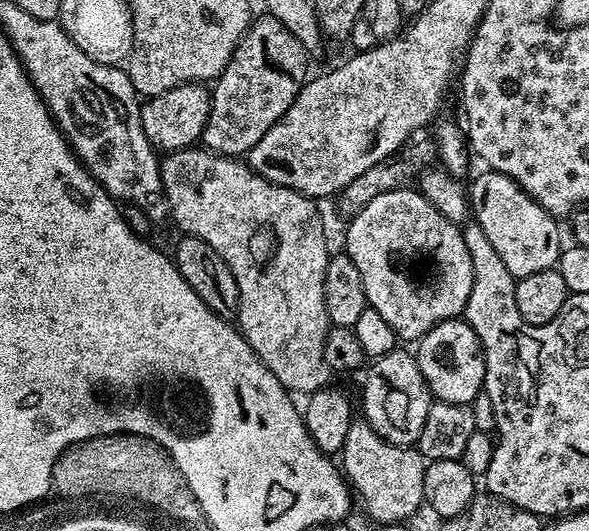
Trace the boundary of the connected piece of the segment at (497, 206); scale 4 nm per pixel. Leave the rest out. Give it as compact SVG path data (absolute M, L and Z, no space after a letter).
M483 171L473 184L467 187L472 218L487 233L495 253L503 265L518 280L527 273L539 273L548 267L556 268L557 259L563 250L558 220L548 215L514 179L505 174Z

